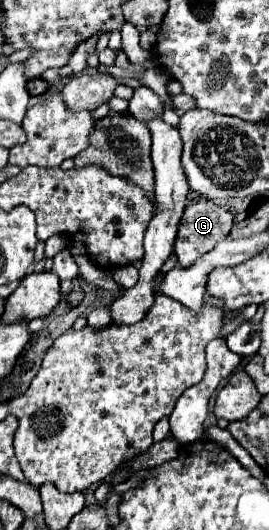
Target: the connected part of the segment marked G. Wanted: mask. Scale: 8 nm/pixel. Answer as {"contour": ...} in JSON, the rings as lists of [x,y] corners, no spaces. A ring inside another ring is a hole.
{"contour":[[[191,199],[179,223],[175,253],[181,267],[193,265],[201,255],[209,253],[223,241],[233,225],[233,213],[209,199]]]}

